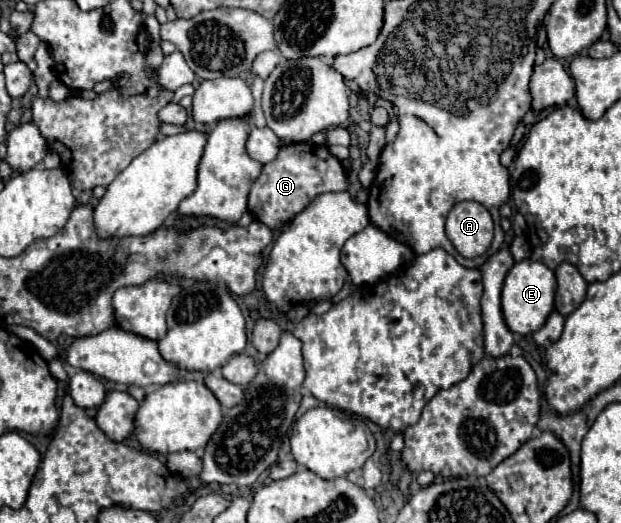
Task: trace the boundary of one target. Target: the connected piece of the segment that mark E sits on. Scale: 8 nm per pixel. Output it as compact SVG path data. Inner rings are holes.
M535 260L515 262L505 276L503 292L501 292L501 310L509 330L517 334L531 334L539 330L553 310L553 296L555 296L553 270L549 270L545 264Z

